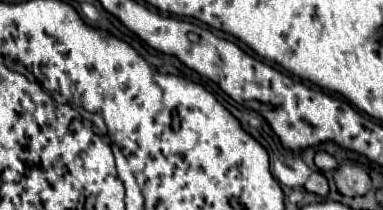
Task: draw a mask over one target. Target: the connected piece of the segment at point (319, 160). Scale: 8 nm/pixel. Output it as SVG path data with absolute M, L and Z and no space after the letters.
M318 151L314 157L314 162L322 172L328 172L337 167L336 159L325 151Z

